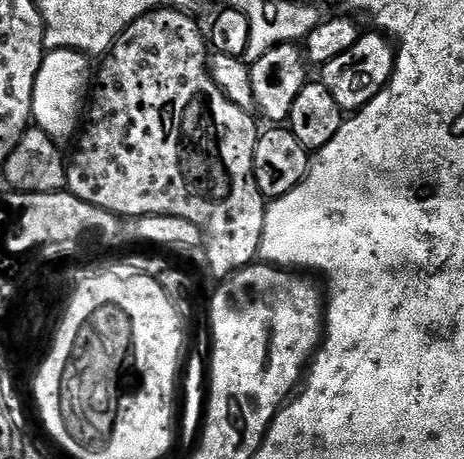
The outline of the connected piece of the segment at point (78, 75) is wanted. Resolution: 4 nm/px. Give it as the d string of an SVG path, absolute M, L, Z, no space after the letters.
M47 50L43 55L43 63L33 88L31 116L34 125L45 131L57 144L70 143L80 129L85 99L93 82L91 62L92 59L80 50Z

